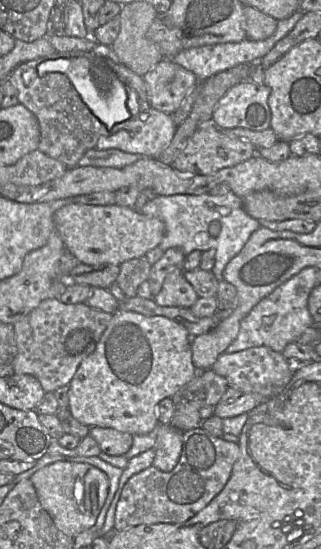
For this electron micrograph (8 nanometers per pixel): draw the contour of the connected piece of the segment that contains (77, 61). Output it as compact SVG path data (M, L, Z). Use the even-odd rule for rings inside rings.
M93 51L84 52L87 53L87 56L48 60L39 64L37 67L38 76L44 76L49 72L61 72L66 74L83 102L106 126L107 130L110 131L116 124L129 120L132 117L126 104L127 84L117 78L104 58L95 55Z

